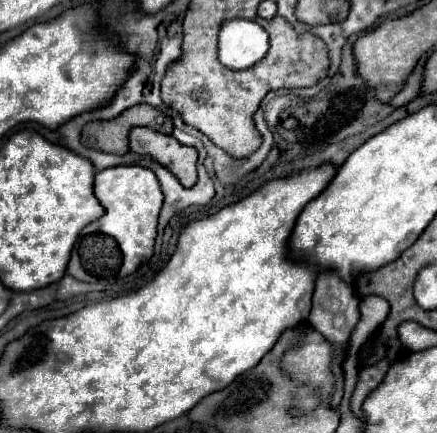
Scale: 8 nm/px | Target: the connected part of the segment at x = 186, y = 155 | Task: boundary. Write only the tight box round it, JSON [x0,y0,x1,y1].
[129,127,197,187]

